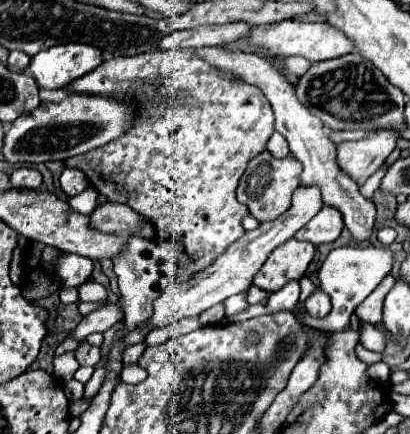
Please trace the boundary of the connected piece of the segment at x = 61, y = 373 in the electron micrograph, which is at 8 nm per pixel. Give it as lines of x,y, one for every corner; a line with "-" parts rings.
67,352
63,356
57,356
53,364
55,364
55,378
61,380
61,382
69,382
73,378
75,370
79,368
73,352

